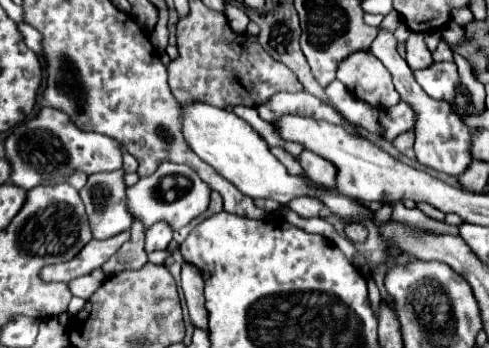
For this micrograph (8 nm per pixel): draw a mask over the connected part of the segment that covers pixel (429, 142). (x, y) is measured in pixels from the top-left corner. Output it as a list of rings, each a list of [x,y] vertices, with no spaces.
[[[379,28],[379,34],[373,40],[373,44],[371,44],[369,50],[391,72],[395,90],[399,92],[401,100],[409,102],[413,106],[413,110],[417,110],[417,130],[415,130],[415,136],[417,136],[415,138],[415,154],[417,154],[417,160],[423,166],[433,168],[437,172],[443,172],[443,174],[449,174],[449,176],[459,176],[471,164],[469,162],[469,128],[463,122],[459,122],[459,118],[451,112],[451,104],[437,102],[437,100],[429,98],[421,90],[421,86],[413,78],[413,70],[407,66],[405,58],[401,58],[399,52],[397,52],[397,40],[395,40],[393,32]]]

